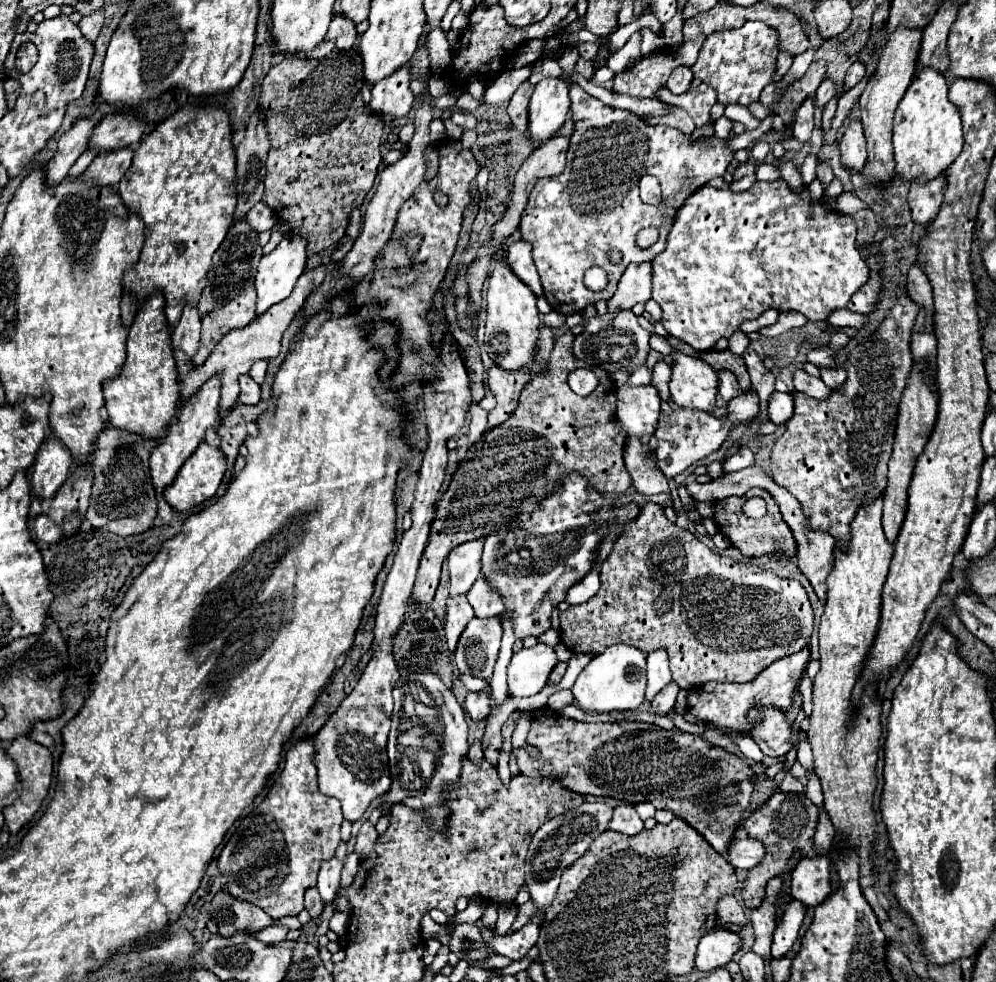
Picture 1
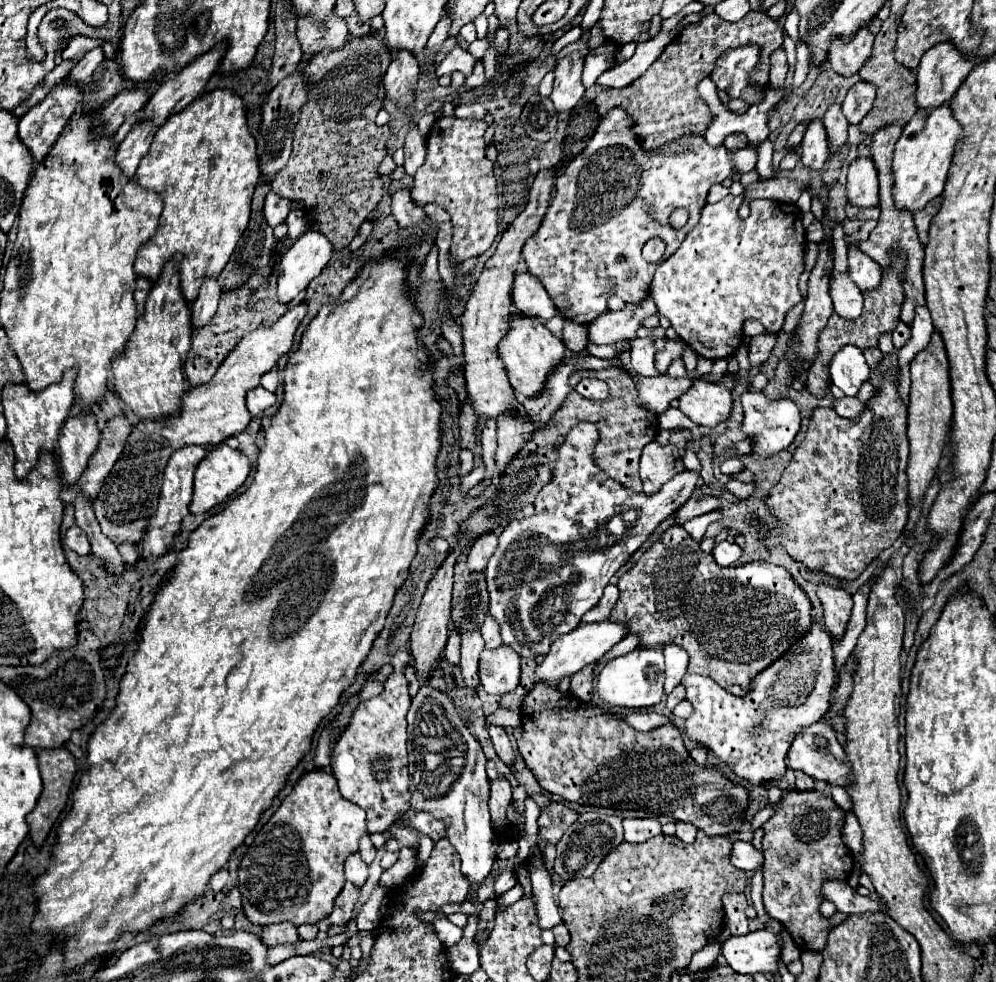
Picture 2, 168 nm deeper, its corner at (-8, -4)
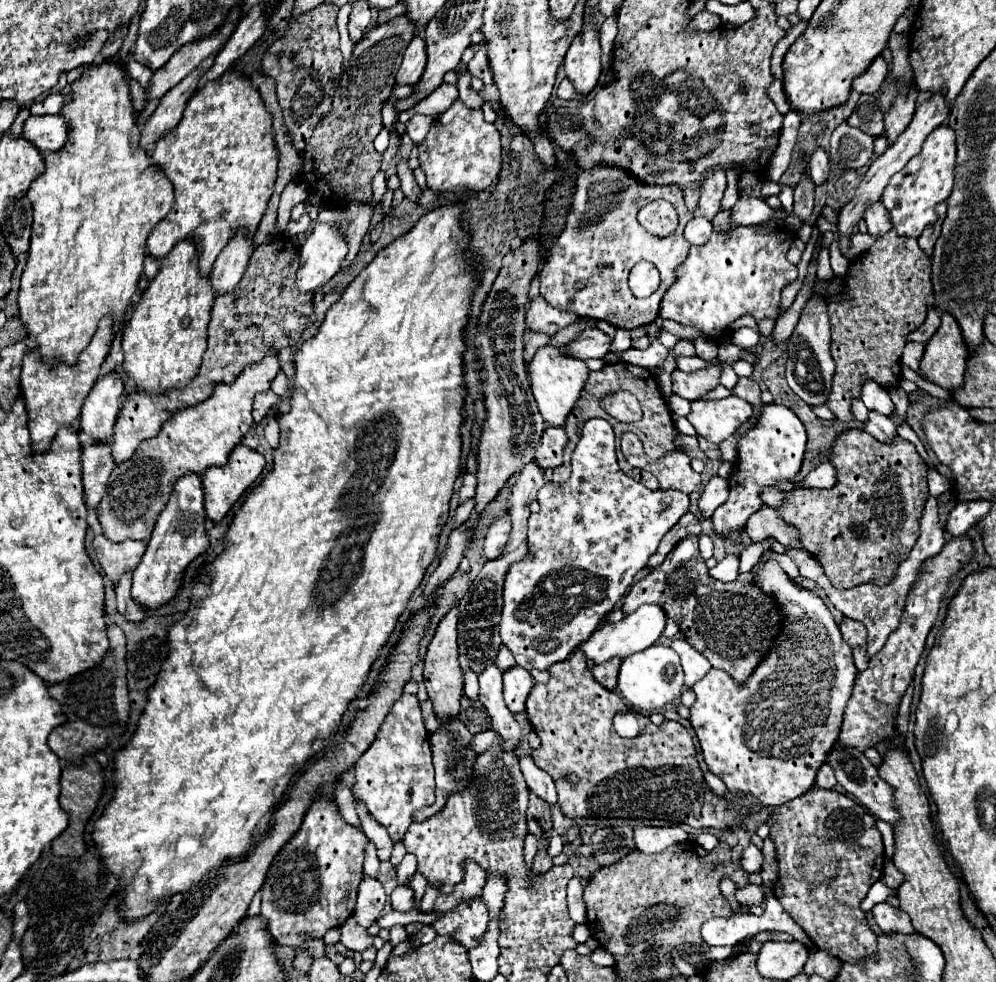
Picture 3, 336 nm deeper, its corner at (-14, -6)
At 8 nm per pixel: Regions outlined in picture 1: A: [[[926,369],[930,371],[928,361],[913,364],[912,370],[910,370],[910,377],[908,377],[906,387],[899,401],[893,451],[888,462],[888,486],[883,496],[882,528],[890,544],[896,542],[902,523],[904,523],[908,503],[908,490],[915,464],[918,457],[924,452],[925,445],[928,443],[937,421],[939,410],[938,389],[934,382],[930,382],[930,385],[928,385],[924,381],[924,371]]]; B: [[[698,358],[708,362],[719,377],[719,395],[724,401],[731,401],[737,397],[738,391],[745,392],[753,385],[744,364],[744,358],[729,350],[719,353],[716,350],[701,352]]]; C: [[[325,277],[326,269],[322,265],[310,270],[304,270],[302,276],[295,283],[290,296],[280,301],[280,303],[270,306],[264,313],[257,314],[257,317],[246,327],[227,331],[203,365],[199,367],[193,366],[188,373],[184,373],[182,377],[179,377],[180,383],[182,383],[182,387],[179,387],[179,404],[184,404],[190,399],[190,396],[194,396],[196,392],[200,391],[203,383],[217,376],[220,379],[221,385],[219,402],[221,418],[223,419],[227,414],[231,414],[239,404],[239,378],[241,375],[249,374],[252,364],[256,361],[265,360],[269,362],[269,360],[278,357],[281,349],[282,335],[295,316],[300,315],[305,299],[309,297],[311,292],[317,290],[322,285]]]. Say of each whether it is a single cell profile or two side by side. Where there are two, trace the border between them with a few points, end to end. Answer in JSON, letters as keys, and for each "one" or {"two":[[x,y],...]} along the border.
{"A":"one","B":{"two":[[718,372],[723,369],[729,370],[735,376],[738,390]]},"C":"one"}

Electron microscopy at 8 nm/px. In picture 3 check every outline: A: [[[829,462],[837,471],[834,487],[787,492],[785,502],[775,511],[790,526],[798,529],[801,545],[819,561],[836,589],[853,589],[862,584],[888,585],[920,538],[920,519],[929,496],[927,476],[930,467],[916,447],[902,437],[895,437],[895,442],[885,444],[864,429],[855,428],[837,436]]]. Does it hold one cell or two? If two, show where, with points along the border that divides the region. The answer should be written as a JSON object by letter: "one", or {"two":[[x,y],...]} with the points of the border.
{"A":"one"}

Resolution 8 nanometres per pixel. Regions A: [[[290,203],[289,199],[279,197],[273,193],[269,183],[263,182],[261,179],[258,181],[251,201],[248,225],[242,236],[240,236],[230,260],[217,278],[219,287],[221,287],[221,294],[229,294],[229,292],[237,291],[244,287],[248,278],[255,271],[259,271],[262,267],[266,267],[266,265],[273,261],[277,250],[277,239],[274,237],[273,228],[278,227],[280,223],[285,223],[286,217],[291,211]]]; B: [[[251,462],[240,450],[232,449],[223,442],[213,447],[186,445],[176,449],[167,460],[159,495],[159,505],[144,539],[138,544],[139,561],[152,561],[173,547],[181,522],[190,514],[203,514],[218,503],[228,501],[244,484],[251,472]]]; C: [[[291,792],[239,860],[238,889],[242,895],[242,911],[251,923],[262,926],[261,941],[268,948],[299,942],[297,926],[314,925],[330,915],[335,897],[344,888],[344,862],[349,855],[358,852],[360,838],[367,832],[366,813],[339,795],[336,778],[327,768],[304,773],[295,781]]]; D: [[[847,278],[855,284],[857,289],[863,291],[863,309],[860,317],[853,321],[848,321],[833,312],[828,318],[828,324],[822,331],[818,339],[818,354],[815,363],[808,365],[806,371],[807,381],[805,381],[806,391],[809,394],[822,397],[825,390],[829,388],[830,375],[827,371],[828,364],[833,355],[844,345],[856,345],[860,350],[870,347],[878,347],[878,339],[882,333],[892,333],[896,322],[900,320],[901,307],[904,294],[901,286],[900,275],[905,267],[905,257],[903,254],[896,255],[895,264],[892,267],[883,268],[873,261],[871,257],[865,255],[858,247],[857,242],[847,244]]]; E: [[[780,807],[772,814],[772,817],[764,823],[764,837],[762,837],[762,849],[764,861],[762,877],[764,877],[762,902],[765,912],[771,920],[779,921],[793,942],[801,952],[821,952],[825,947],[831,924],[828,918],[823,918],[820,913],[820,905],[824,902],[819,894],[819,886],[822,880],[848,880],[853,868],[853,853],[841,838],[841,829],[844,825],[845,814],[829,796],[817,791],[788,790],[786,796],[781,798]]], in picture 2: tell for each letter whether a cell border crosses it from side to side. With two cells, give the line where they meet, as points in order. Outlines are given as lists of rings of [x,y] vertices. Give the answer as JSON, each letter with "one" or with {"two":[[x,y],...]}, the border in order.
{"A":{"two":[[270,189],[262,203],[262,214],[264,219],[273,227]]},"B":{"two":[[210,447],[195,467],[192,478],[192,496],[188,504],[189,514]]},"C":{"two":[[262,926],[283,921],[292,922],[296,926]]},"D":{"two":[[883,268],[881,281],[878,285],[871,290],[863,292]]},"E":"one"}

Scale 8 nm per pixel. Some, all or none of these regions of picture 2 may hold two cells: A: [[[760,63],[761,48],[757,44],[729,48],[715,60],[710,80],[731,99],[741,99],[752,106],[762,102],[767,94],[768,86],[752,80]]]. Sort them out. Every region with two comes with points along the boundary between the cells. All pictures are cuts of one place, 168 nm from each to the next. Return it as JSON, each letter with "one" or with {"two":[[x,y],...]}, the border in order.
{"A":"one"}

